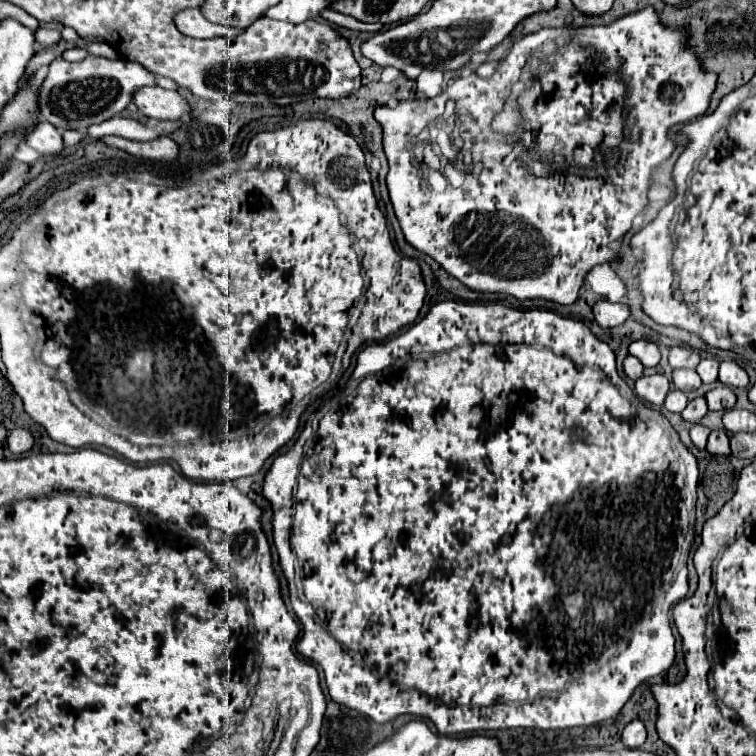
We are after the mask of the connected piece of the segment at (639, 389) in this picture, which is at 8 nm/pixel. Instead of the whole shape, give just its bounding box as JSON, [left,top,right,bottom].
[636,374,670,406]

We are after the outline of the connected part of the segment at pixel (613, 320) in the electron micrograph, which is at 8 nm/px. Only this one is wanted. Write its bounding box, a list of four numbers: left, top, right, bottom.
[594,300,630,328]

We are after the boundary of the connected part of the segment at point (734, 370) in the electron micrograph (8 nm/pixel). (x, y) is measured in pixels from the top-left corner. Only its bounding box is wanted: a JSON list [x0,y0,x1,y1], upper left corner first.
[718,360,748,388]

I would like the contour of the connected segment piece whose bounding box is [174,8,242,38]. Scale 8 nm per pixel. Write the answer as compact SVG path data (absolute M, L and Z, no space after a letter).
M198 8L180 10L174 16L174 24L182 34L192 36L192 38L216 38L216 36L230 36L230 34L242 32L242 30L230 30L226 26L212 24L212 22L204 20L204 16Z

